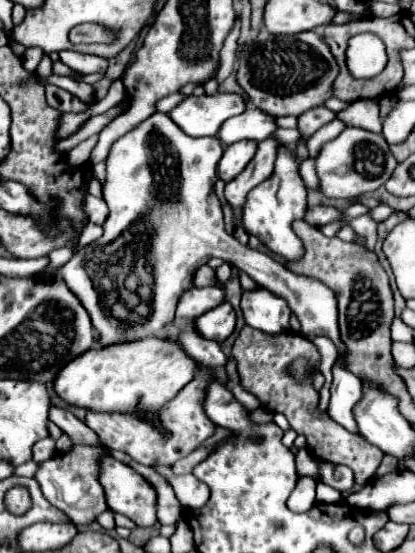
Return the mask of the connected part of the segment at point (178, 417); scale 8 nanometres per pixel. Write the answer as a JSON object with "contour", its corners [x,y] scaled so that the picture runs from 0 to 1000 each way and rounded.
{"contour":[[[477,673],[477,680],[448,694],[434,712],[390,741],[381,759],[390,759],[390,770],[410,778],[410,788],[395,788],[381,774],[371,774],[357,759],[337,759],[323,749],[284,752],[284,749],[236,749],[236,745],[212,745],[207,749],[207,767],[241,788],[246,803],[275,814],[294,814],[308,825],[318,825],[328,835],[347,843],[366,843],[371,835],[386,839],[419,839],[424,832],[453,825],[463,814],[472,814],[496,792],[516,785],[516,767],[501,759],[501,752],[487,741],[487,723],[492,723],[492,705],[496,694],[511,687],[501,673]]]}

